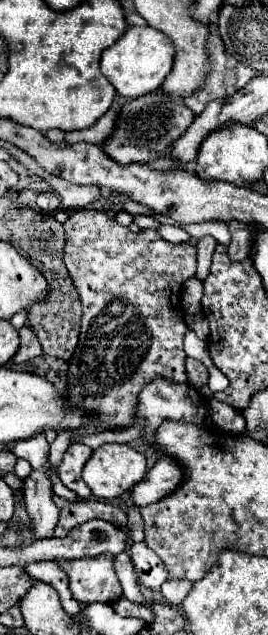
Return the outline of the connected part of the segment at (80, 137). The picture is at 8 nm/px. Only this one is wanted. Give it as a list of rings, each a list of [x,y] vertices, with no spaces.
[[[109,109],[95,125],[87,127],[87,129],[81,129],[81,131],[69,131],[65,135],[65,141],[67,143],[79,143],[79,141],[85,141],[85,143],[97,143],[97,145],[103,145],[109,137],[111,137],[111,131],[115,129],[115,123],[117,123],[117,111]]]

